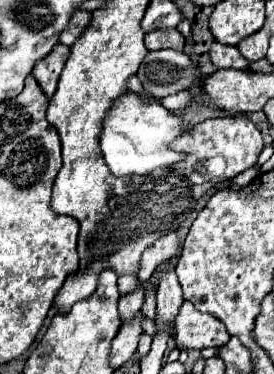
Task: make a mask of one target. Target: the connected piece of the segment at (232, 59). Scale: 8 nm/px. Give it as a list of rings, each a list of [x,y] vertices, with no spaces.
[[[217,40],[211,44],[209,56],[213,66],[225,66],[225,68],[237,68],[237,70],[249,68],[249,62],[239,54],[237,48],[227,48],[227,44],[219,44]]]

